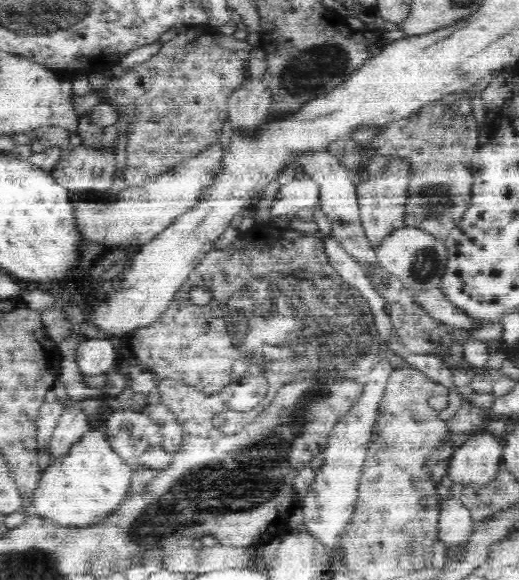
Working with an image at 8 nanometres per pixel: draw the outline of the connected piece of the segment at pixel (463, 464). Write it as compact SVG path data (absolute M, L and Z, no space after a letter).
M475 431L452 450L446 461L446 475L457 484L484 483L501 466L501 455L502 439Z

